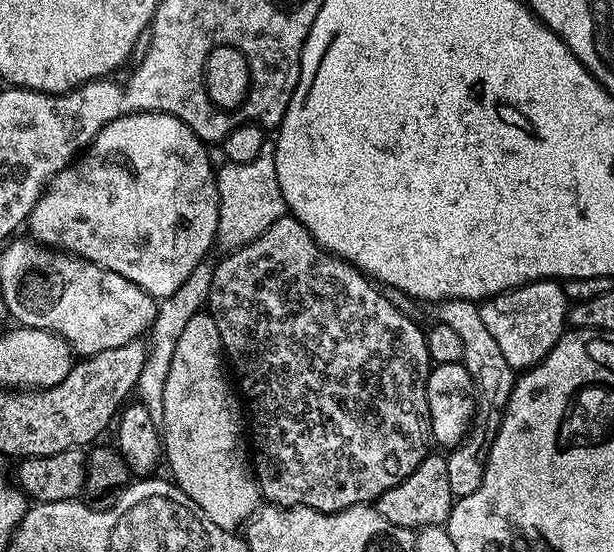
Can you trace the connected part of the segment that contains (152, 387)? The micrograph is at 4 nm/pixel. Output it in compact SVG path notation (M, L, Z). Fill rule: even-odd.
M213 260L201 261L192 271L192 275L188 275L188 279L184 279L184 283L180 283L180 287L176 287L176 291L172 291L172 295L161 298L158 304L157 319L150 328L152 339L149 338L149 349L147 350L144 369L140 373L136 387L136 395L139 402L149 411L152 421L158 424L161 424L163 419L164 382L168 377L168 370L171 367L176 343L179 342L188 320L192 319L192 315L207 308L214 266L215 262Z

